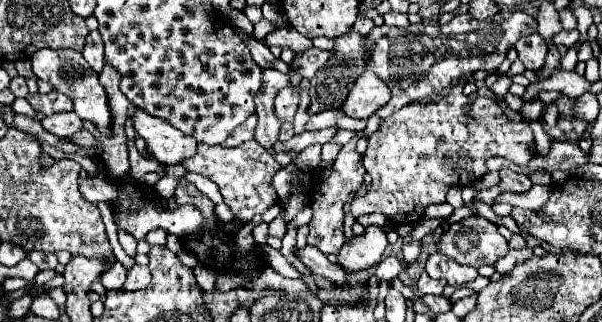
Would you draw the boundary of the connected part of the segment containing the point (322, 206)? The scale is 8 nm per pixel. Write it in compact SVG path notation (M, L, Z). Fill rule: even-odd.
M356 144L342 146L336 160L334 160L334 170L328 176L326 182L314 182L312 188L312 220L310 220L310 234L308 234L308 244L316 246L322 254L338 254L340 246L344 244L344 210L342 206L346 204L346 198L350 192L354 192L362 182L364 182L364 166L362 166L362 156L356 154Z

